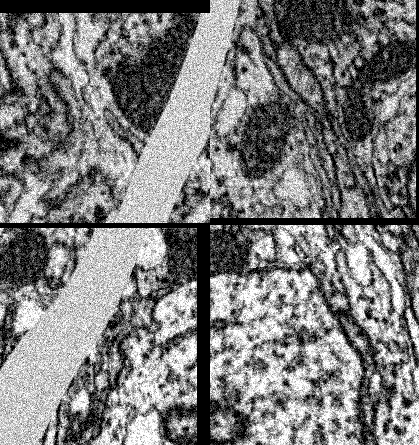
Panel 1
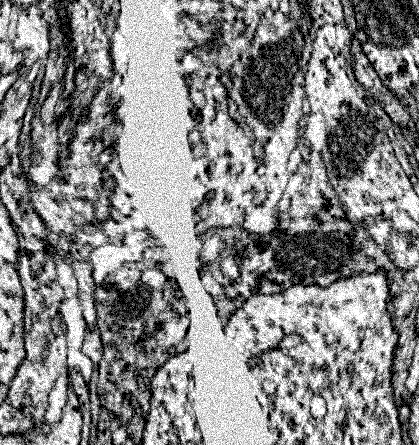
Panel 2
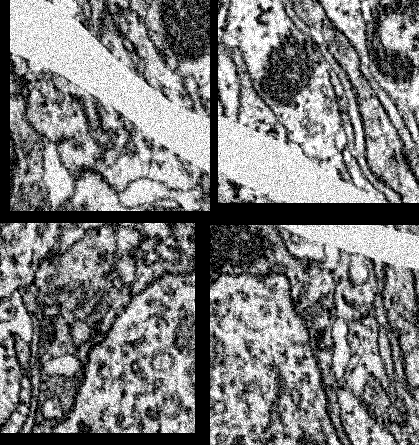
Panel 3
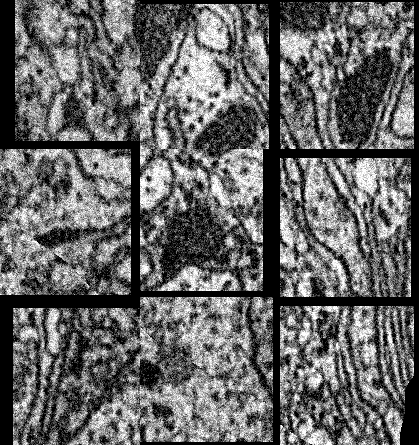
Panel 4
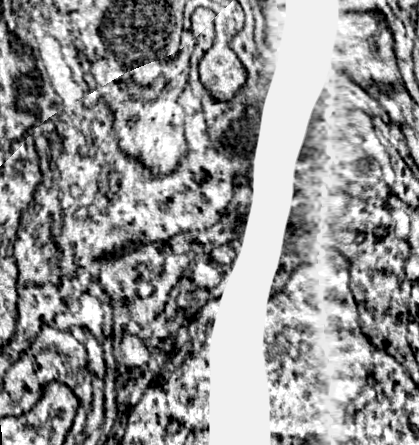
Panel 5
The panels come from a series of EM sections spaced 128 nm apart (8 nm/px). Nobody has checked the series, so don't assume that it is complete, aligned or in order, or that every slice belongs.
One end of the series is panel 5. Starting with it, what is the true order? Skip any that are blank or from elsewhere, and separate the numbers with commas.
5, 4, 3, 2, 1

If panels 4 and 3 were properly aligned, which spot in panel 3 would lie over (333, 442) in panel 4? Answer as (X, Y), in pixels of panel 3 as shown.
(381, 427)

